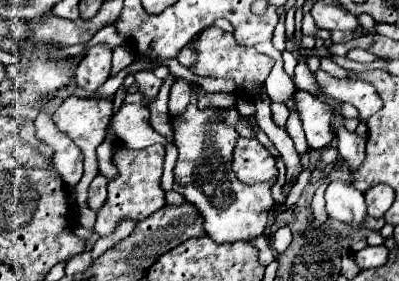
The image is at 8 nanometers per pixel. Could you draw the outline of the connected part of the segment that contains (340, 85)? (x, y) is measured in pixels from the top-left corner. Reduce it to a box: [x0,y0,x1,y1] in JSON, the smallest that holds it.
[314,71,382,122]

